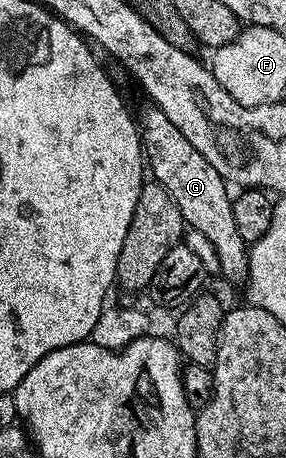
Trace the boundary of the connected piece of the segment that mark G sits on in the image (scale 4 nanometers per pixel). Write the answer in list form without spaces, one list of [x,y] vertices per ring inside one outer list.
[[[148,104],[146,108],[143,118],[140,116],[137,124],[145,150],[145,165],[150,176],[152,173],[155,176],[152,178],[165,187],[165,191],[169,191],[173,203],[177,203],[177,211],[181,211],[184,226],[187,229],[201,231],[201,235],[205,235],[205,239],[213,243],[213,251],[217,251],[219,273],[227,276],[231,281],[242,282],[247,276],[249,243],[241,239],[237,231],[237,223],[233,219],[233,207],[231,206],[233,193],[229,188],[229,183],[224,177],[217,175],[217,167],[213,167],[213,163],[209,163],[209,159],[205,159],[205,155],[201,155],[201,151],[197,151],[197,147],[193,147],[193,143],[189,143],[189,139],[185,139],[185,135],[181,135],[181,131],[177,131],[173,123],[169,123],[169,119],[165,119],[165,111],[161,111],[152,104]]]

